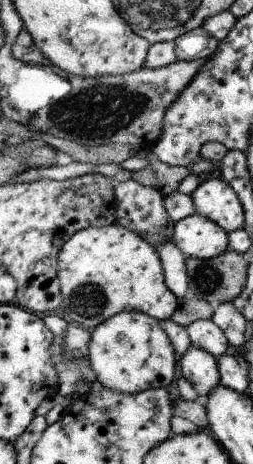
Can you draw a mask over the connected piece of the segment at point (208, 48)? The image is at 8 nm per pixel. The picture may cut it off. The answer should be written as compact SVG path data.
M194 29L194 32L186 33L175 41L176 60L196 61L209 59L219 47L218 39L210 37L204 29Z

